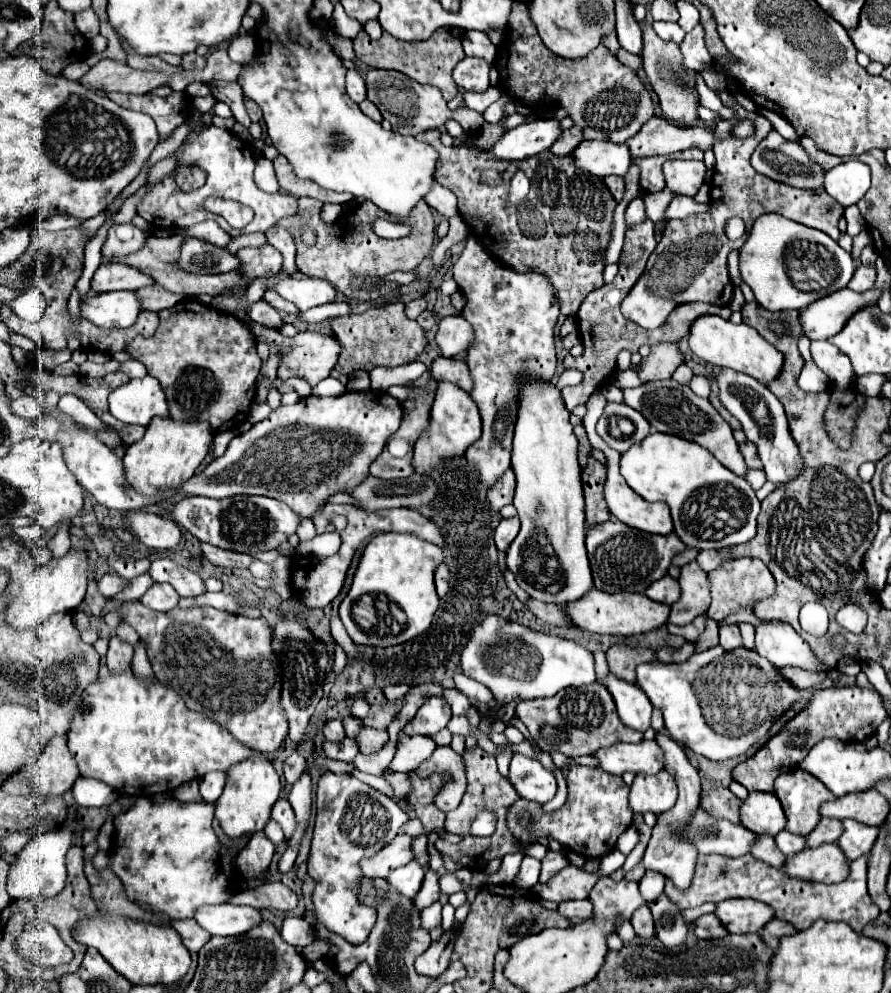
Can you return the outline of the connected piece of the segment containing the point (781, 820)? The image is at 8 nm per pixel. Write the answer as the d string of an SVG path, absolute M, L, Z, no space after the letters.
M749 792L749 796L741 802L739 816L741 824L755 834L775 836L787 822L779 800L771 792Z

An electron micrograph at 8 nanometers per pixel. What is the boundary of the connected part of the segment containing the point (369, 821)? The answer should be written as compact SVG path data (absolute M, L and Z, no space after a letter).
M323 772L319 778L315 808L315 830L307 862L307 872L315 880L311 894L313 910L307 910L303 916L311 924L315 940L301 952L307 962L315 962L329 954L331 944L327 938L319 938L319 926L339 934L349 944L363 944L367 940L377 922L377 910L359 902L359 888L365 878L359 862L385 848L409 820L409 816L389 796L373 790L357 778L333 772Z

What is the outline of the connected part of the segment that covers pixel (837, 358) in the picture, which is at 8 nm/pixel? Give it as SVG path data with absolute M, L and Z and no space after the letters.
M829 340L811 342L811 356L839 392L845 392L855 382L855 372L849 358Z

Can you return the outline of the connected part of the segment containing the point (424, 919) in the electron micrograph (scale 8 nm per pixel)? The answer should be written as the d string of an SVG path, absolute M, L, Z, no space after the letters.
M435 902L433 906L429 906L429 908L425 908L421 912L421 928L427 930L427 932L431 932L439 924L441 924L441 904Z

